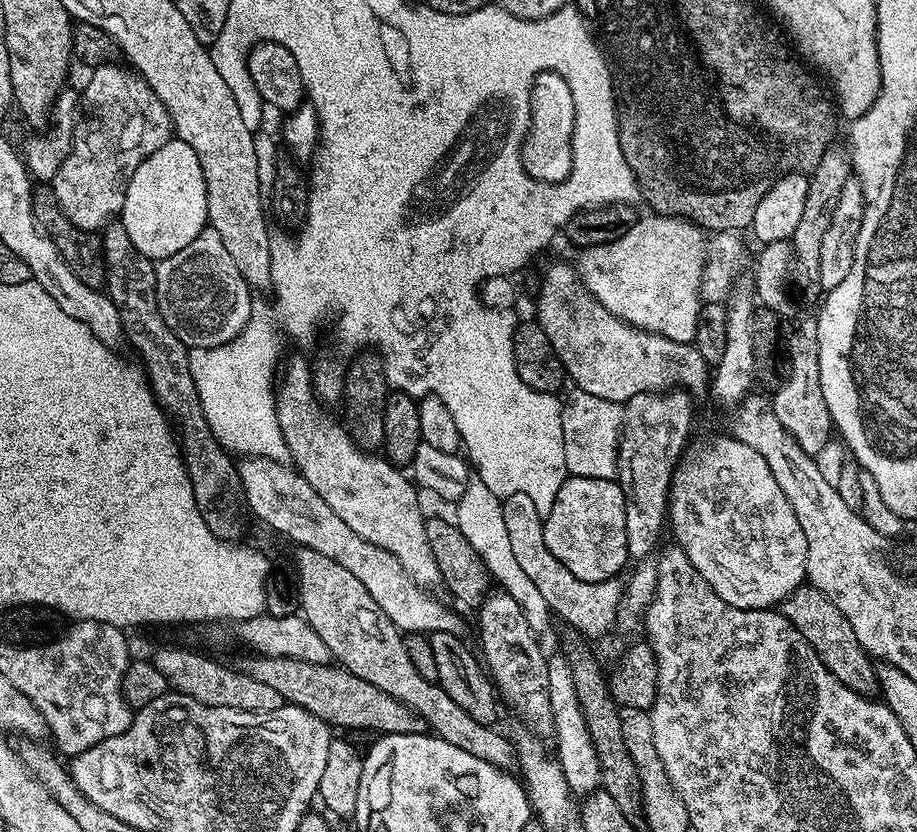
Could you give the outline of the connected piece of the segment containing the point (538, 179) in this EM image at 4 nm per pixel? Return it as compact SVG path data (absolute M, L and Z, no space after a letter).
M546 70L544 76L540 76L538 80L532 80L532 84L527 87L526 106L524 112L527 115L527 120L530 122L530 142L521 142L518 146L518 158L522 158L522 170L526 172L529 180L532 180L534 185L537 185L536 190L540 190L539 184L544 182L552 182L556 178L562 178L568 170L568 162L570 162L570 148L568 148L568 136L570 130L576 126L578 116L572 116L572 98L568 92L568 80L564 76L560 76L558 72Z

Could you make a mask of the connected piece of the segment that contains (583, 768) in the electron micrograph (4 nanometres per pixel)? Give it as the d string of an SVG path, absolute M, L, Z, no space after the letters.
M556 654L556 657L553 655L548 661L548 673L550 674L550 708L556 726L554 741L556 740L557 749L555 748L554 752L562 766L562 774L566 774L568 791L584 798L589 792L595 792L601 787L598 750L594 750L590 730L586 728L586 718L582 718L568 659L562 654Z

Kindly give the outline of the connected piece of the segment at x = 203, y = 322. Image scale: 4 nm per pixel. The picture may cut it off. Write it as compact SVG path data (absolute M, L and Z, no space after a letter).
M206 226L186 246L170 258L156 264L156 285L158 286L158 310L167 319L170 330L189 348L217 348L235 337L253 319L253 289L242 278L242 270L234 266L218 230Z

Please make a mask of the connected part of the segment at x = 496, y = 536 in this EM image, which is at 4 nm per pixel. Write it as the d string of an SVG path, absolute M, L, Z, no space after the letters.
M475 470L469 471L466 491L455 505L454 523L463 537L470 542L470 546L482 558L495 583L497 580L499 583L497 585L522 606L530 628L537 634L544 634L550 626L552 613L549 610L549 604L539 593L538 586L527 577L527 573L523 572L522 566L515 559L514 550L511 549L510 534L507 533L506 520L502 513L503 504L503 499L494 494Z

